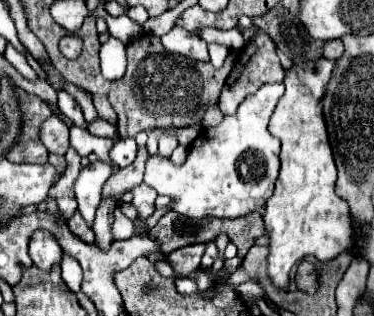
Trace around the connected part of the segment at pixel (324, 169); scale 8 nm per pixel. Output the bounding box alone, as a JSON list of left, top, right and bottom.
[263,57,355,291]

